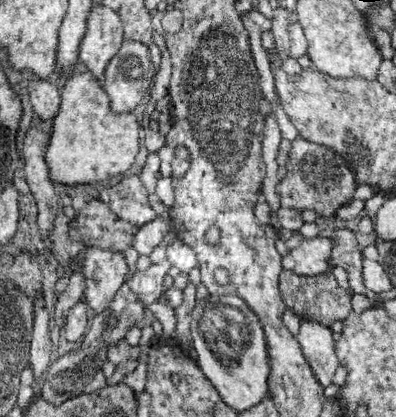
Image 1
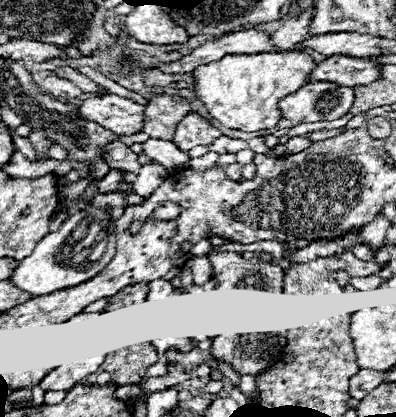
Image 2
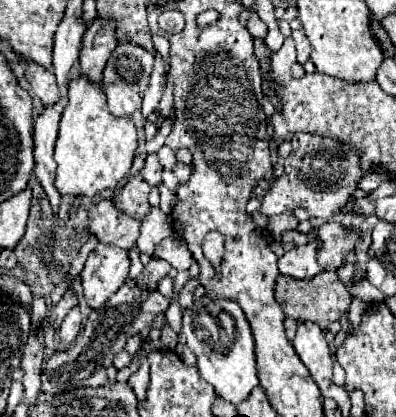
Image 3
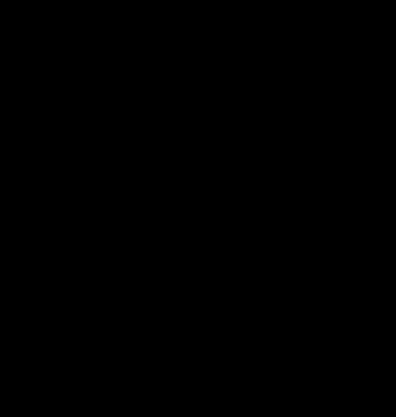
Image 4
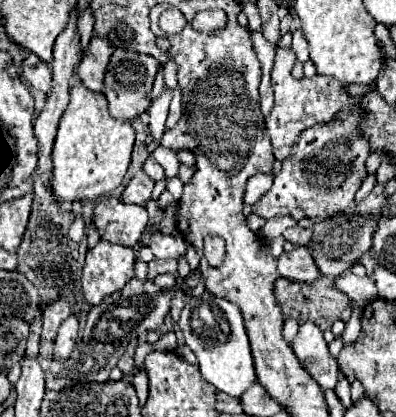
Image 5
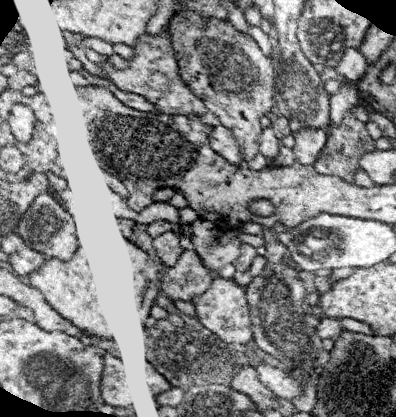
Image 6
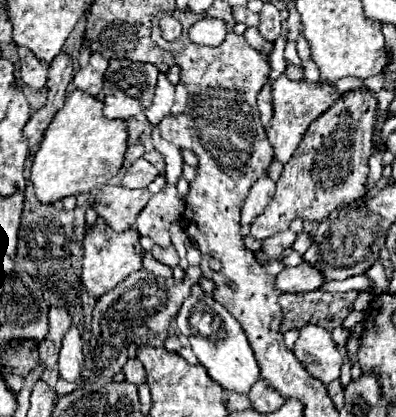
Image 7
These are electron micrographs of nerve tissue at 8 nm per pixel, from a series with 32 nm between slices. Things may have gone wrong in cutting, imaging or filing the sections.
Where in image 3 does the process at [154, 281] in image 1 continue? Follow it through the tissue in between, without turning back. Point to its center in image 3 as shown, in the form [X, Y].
[153, 273]

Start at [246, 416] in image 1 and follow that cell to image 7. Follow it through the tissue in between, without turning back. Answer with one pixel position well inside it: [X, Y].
[264, 399]

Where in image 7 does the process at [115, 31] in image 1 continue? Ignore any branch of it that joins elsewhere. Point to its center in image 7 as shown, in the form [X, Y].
[90, 78]

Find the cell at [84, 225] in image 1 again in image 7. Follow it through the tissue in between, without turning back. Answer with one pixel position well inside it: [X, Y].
[119, 205]

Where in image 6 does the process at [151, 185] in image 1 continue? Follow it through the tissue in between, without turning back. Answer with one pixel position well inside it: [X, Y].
[155, 228]

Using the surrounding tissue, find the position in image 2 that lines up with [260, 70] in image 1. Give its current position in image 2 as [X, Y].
[331, 244]

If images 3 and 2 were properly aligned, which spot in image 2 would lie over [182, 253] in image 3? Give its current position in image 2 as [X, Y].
[152, 183]

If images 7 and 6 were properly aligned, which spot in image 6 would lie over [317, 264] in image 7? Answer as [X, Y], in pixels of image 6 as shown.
[305, 128]

